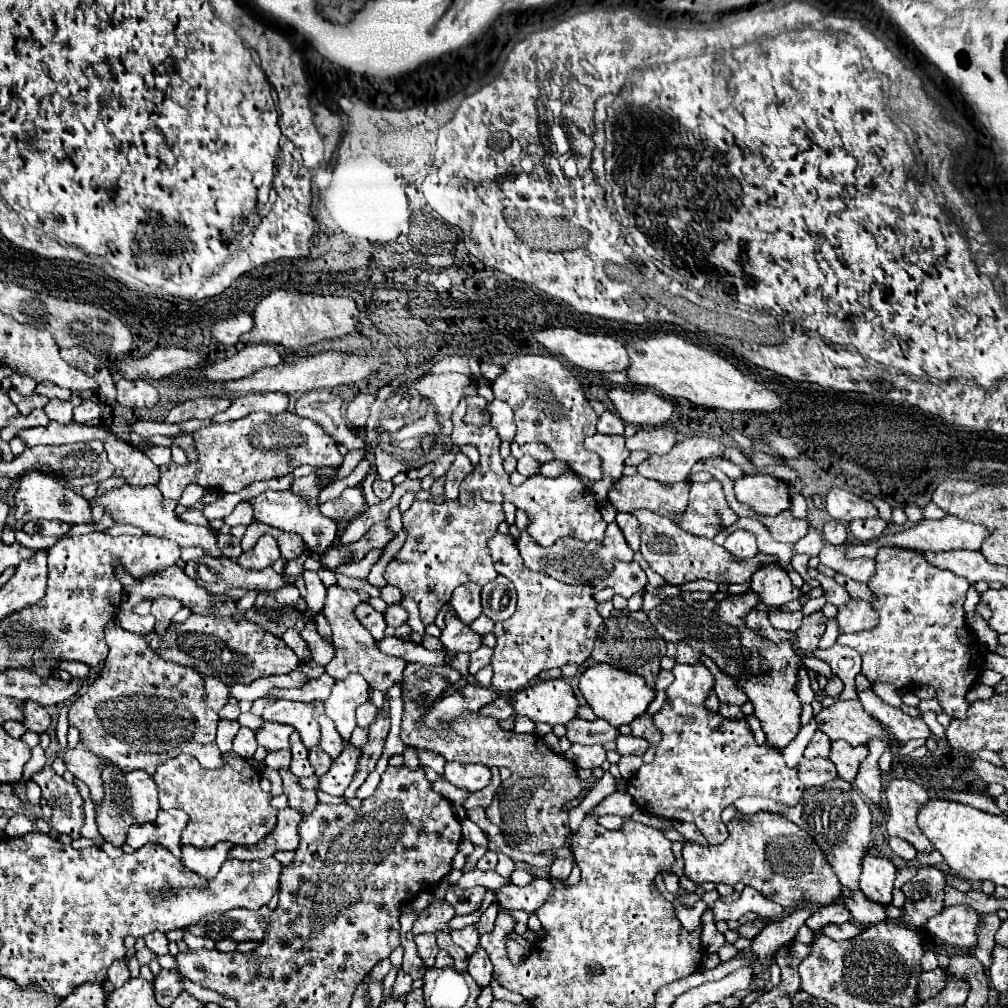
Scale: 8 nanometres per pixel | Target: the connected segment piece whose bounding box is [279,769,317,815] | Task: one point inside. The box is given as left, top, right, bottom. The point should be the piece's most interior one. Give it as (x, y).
(304, 800)

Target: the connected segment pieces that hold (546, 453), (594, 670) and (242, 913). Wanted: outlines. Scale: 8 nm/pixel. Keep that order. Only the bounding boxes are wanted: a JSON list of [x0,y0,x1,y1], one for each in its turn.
[[511,441,553,463],[579,663,655,727],[185,907,271,941]]

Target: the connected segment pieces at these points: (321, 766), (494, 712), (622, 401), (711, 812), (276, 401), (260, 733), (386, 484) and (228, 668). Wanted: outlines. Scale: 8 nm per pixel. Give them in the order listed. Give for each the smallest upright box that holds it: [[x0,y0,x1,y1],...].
[[309,747,331,777],[479,695,513,721],[607,385,673,425],[627,665,803,843],[213,393,289,423],[255,721,293,751],[373,477,393,499],[143,615,301,689]]

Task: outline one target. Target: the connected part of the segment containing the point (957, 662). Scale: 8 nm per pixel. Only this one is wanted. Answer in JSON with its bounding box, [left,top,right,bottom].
[837,547,983,717]

